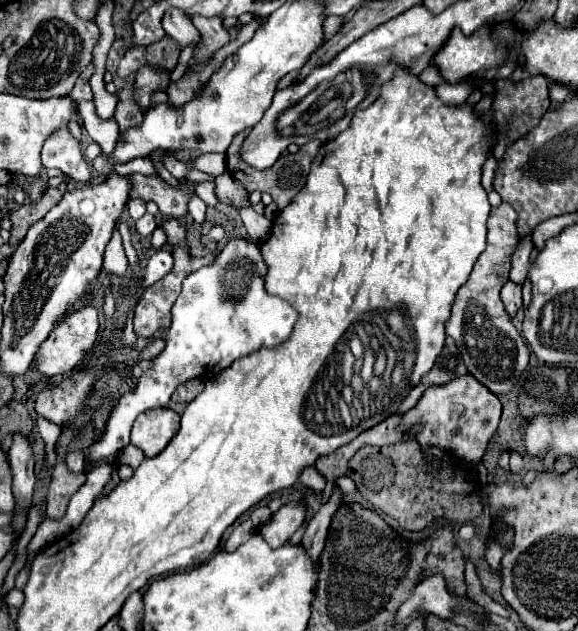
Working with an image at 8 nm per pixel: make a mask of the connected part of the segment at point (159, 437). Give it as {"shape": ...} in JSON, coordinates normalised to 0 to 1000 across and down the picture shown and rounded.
{"shape":[[[298,648],[253,651],[228,680],[228,705],[249,715],[253,724],[270,724],[294,702],[311,677],[311,658]]]}

